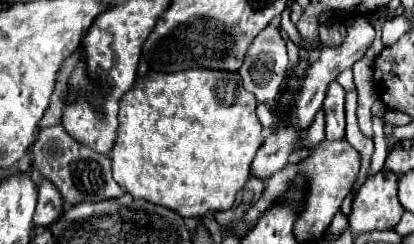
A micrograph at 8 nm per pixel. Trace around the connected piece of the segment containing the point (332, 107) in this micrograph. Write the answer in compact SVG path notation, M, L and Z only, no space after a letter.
M331 82L325 102L323 102L323 112L325 112L325 138L327 140L343 140L345 138L345 116L343 116L343 106L345 106L345 90L341 88L339 82Z

